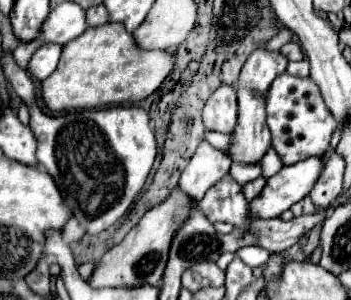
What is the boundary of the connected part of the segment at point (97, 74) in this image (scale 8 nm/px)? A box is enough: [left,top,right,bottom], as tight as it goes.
[41,23,177,111]

